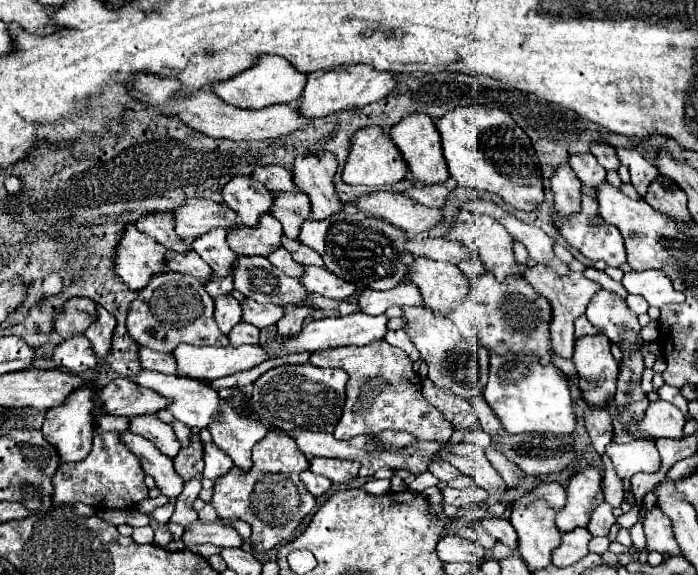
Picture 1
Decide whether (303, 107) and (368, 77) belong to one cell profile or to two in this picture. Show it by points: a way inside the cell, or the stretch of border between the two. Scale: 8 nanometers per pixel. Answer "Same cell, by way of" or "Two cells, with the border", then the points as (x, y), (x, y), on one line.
Same cell, by way of (310, 100), (346, 93)

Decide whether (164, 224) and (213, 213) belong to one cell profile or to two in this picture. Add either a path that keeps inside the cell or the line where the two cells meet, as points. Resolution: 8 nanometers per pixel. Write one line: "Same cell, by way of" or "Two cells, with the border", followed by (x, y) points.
Two cells, with the border (173, 213), (176, 223), (175, 231), (177, 231), (178, 236), (182, 238), (184, 242), (191, 243)

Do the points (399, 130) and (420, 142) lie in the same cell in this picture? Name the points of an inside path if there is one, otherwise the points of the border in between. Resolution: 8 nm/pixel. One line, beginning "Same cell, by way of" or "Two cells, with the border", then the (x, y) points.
Same cell, by way of (412, 130)

